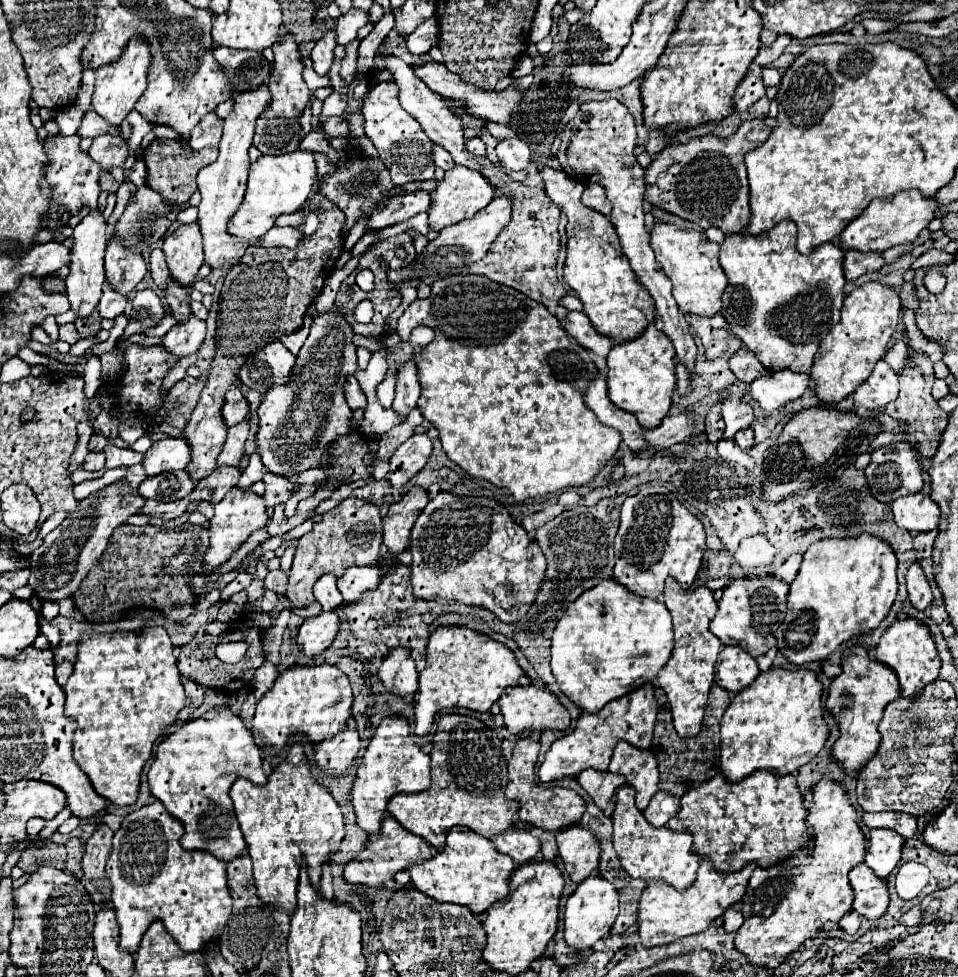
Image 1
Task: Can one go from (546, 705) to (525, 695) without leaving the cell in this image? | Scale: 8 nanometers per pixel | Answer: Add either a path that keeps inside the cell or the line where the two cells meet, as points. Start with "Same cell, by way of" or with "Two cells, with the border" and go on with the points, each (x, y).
Same cell, by way of (536, 699)

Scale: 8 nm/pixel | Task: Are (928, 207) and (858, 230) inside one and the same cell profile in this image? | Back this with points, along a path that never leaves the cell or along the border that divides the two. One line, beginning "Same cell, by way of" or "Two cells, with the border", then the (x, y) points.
Same cell, by way of (864, 221)

